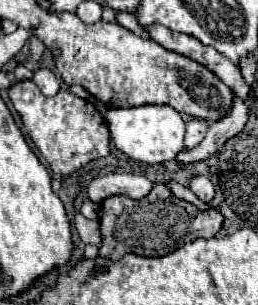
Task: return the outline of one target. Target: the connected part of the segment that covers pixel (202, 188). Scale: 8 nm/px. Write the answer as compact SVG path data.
M194 176L190 182L188 182L188 188L204 202L210 202L214 198L214 186L212 182L206 178L206 176Z

